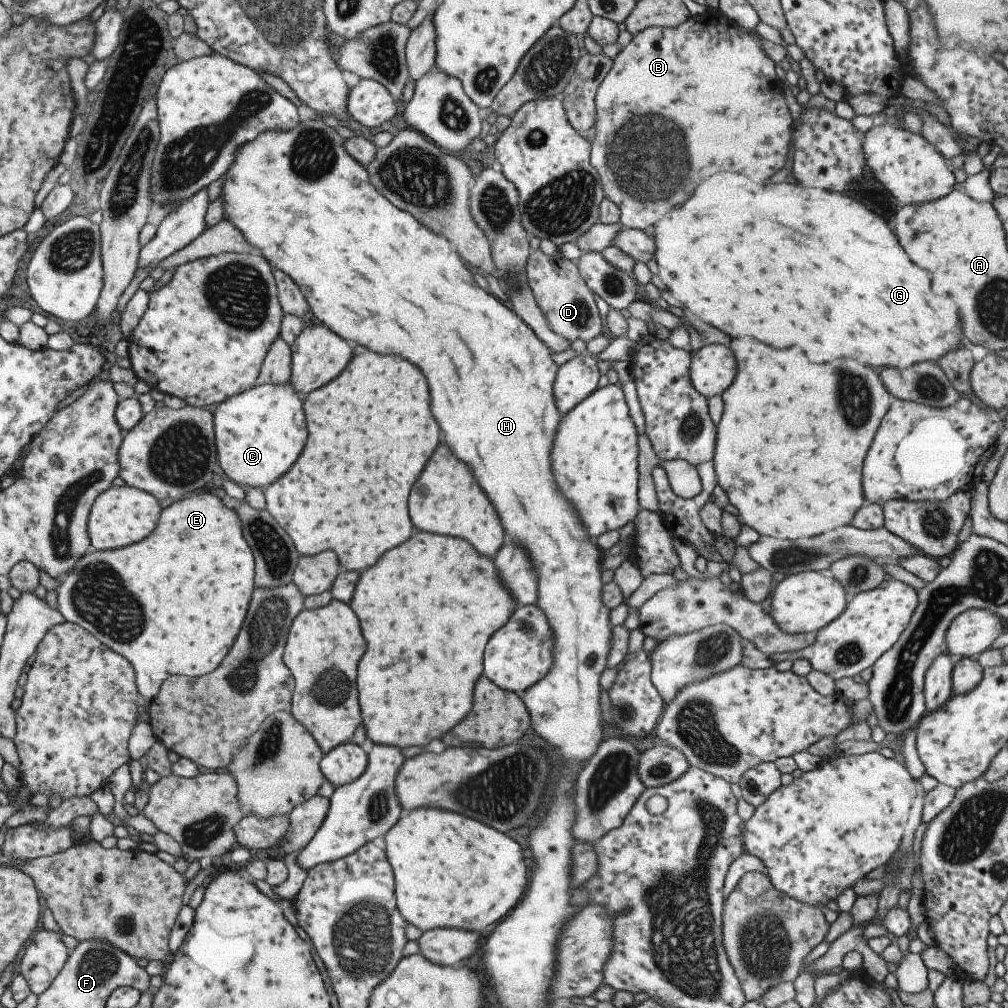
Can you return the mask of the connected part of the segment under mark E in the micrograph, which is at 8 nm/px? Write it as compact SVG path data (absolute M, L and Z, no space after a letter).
M199 492L191 494L187 498L181 498L173 501L173 504L166 505L160 509L157 524L151 532L150 536L146 536L143 540L130 544L123 548L107 551L95 551L83 555L77 564L73 566L71 572L67 572L61 580L60 585L56 588L57 610L65 621L75 624L79 628L89 632L93 638L96 638L103 646L113 650L129 661L133 672L135 673L135 686L142 700L150 702L153 696L157 696L161 682L167 676L173 674L183 674L183 676L203 676L207 672L211 672L213 668L217 668L217 664L221 664L223 656L227 654L227 650L231 648L241 624L243 624L243 616L247 612L249 600L253 592L254 578L254 560L249 545L245 542L241 532L241 522L235 514L233 508L224 506L218 497L208 492Z

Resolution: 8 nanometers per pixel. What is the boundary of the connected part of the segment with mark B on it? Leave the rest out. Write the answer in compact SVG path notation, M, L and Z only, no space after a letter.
M706 12L701 15L687 17L685 22L673 28L649 27L631 37L629 43L620 47L617 56L613 58L609 72L601 80L594 96L595 108L595 136L590 144L590 163L599 175L600 185L603 187L605 198L609 198L619 209L619 220L621 226L628 229L645 230L647 226L654 226L660 220L665 221L665 216L671 208L677 208L705 176L713 176L713 172L739 172L749 176L753 182L765 182L771 174L775 174L779 168L783 168L787 159L787 151L792 135L792 123L789 116L787 104L783 98L783 89L780 80L775 74L774 62L769 60L761 48L753 28L747 24L737 26L727 21L721 14Z

